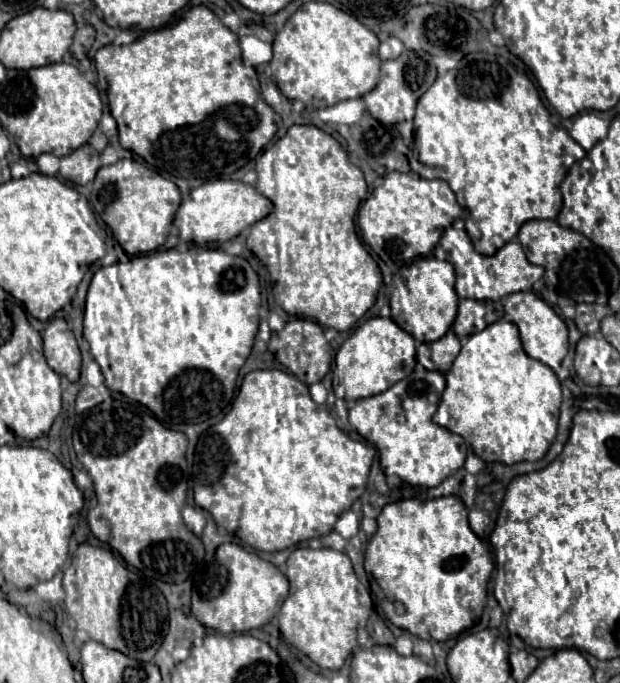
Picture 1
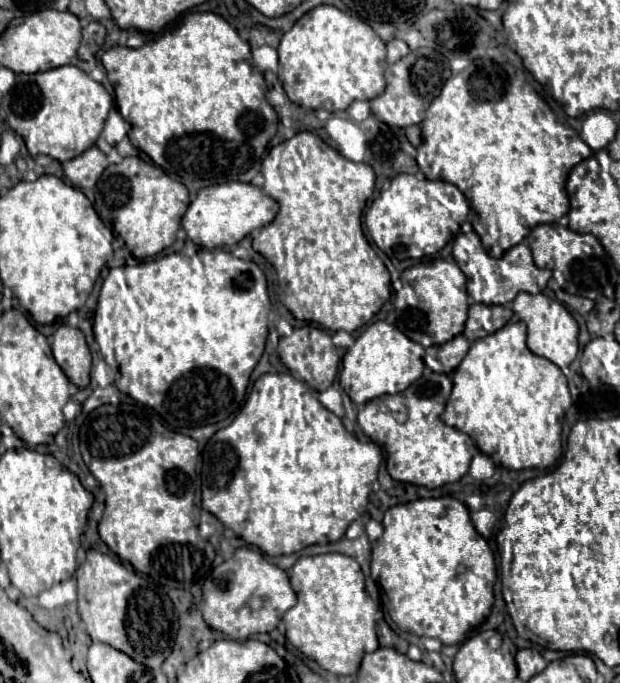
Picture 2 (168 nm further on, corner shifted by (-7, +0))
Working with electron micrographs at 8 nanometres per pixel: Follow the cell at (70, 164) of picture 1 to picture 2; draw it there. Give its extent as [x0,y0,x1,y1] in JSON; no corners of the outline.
[63,147,109,189]

